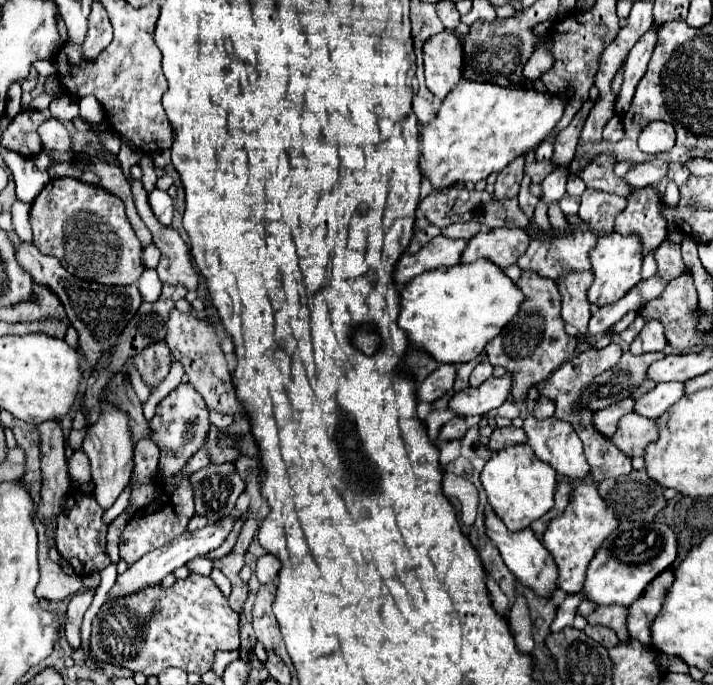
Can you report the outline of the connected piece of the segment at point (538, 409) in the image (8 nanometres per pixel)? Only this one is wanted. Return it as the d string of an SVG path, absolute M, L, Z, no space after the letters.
M540 397L540 399L536 401L536 407L534 407L534 417L536 417L536 419L548 419L548 417L554 415L554 409L556 409L556 405L554 405L552 399Z

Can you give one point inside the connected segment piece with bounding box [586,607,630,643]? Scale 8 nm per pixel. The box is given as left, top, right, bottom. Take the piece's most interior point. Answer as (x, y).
(614, 617)

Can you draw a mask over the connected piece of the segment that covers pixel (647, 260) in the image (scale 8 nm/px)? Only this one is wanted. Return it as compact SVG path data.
M654 253L648 254L643 259L641 281L646 280L657 272L657 265L654 259Z

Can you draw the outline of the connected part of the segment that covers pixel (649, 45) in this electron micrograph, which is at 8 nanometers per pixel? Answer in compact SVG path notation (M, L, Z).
M654 23L650 27L650 31L646 35L642 35L642 39L628 53L628 59L626 59L626 65L624 65L622 87L620 87L620 93L616 97L616 115L622 115L630 109L630 101L634 97L636 85L644 77L646 65L652 57L652 49L656 45L656 31L658 31L658 23Z

